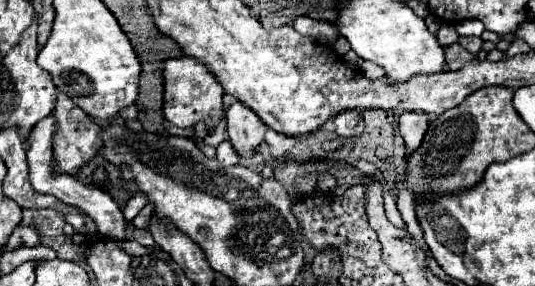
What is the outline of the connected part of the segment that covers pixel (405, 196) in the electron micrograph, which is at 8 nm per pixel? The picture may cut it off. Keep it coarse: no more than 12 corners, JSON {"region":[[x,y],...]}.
{"region":[[397,181],[397,209],[407,231],[425,245],[423,231],[413,211],[413,195]]}

